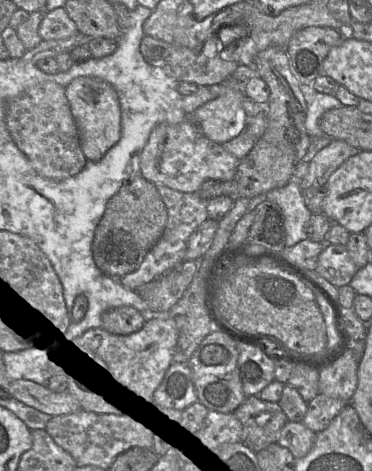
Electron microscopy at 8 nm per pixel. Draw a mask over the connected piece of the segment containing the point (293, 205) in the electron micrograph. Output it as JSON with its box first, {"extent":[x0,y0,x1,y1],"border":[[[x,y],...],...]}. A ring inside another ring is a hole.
{"extent":[247,178,312,247],"border":[[[293,178],[283,187],[252,198],[247,212],[254,211],[259,204],[266,200],[275,202],[283,213],[286,247],[292,247],[307,239],[305,224],[312,213],[304,202],[298,180]]]}

